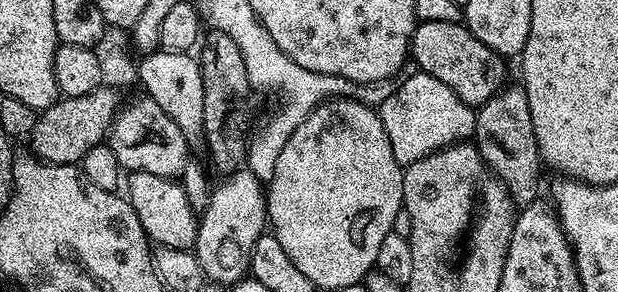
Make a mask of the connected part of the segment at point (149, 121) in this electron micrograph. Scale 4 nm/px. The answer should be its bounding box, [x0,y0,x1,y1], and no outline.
[109,96,189,180]

